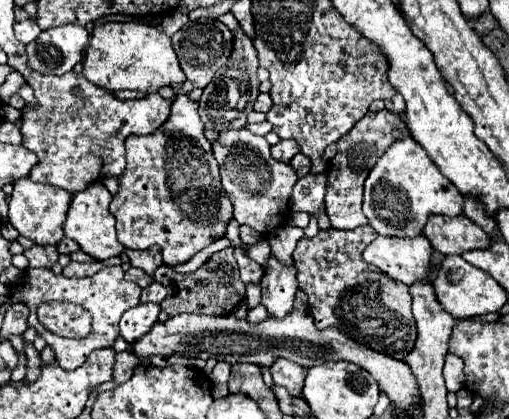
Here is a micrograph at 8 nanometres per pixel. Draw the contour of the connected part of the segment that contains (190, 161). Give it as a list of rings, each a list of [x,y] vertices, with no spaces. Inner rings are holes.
[[[178,94],[172,102],[168,120],[148,136],[130,136],[126,140],[126,170],[120,176],[120,188],[110,202],[110,212],[116,218],[118,240],[126,248],[146,250],[150,246],[162,248],[164,264],[176,266],[188,262],[196,252],[224,236],[232,220],[232,202],[220,184],[220,168],[212,156],[212,144],[204,136],[204,126],[198,116],[198,102]]]

